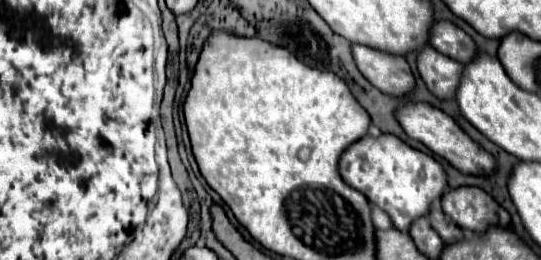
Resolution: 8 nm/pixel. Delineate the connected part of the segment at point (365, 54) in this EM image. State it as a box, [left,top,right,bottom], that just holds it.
[352,44,416,98]

